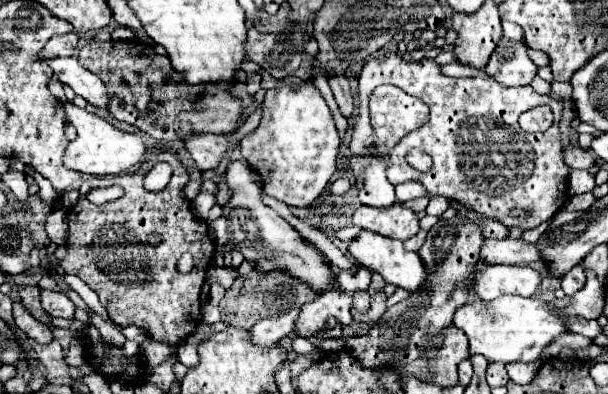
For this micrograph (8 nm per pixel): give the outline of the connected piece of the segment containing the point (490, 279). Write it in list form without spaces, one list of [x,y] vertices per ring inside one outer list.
[[[487,265],[475,273],[473,289],[479,299],[493,301],[499,295],[531,297],[541,283],[541,275],[529,267]]]

